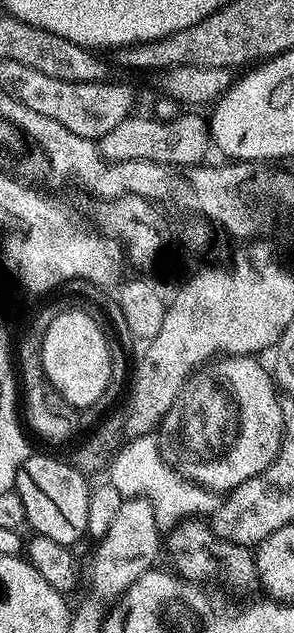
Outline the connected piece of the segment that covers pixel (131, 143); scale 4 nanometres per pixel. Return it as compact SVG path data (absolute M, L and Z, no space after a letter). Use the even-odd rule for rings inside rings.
M131 115L122 120L120 127L112 127L108 135L98 142L100 155L106 162L131 161L144 159L175 167L197 165L205 162L206 148L211 148L212 142L205 124L202 125L194 117L175 116L173 119L155 119ZM154 120L154 121L153 121Z

